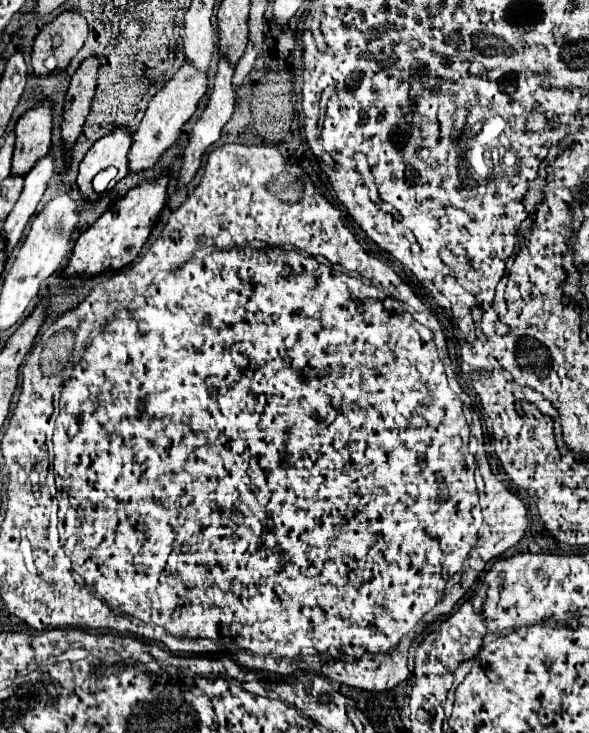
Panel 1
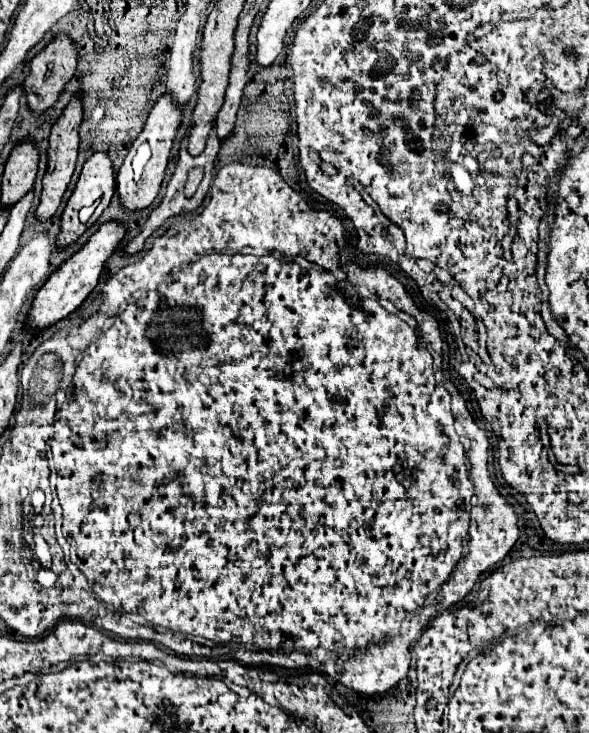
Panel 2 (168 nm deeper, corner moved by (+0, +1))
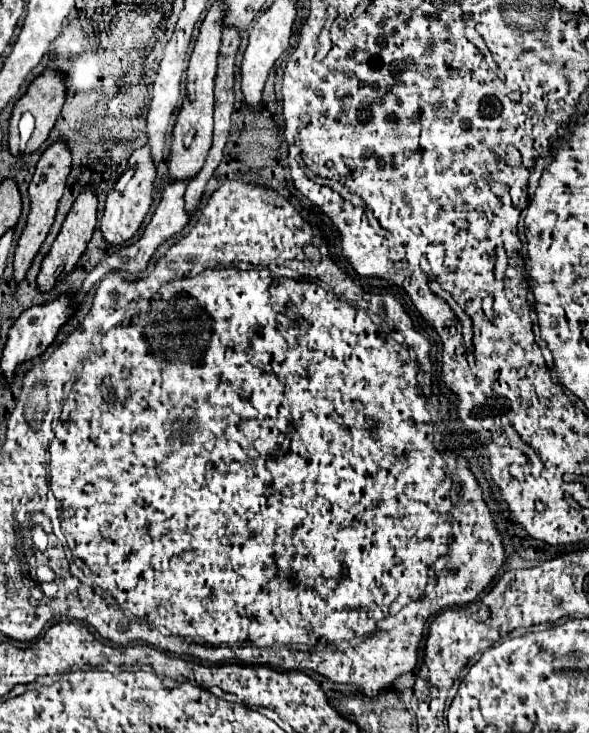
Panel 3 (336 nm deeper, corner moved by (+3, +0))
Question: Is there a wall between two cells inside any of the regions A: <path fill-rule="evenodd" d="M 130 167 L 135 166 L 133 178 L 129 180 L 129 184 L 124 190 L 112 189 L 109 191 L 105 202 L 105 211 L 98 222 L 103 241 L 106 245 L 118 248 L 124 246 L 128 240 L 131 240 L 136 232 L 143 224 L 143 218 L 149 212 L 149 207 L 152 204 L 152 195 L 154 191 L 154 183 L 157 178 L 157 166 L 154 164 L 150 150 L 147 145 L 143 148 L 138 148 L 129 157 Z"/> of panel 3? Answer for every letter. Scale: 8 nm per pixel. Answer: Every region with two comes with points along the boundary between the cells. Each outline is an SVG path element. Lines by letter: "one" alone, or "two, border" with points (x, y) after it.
A: one

